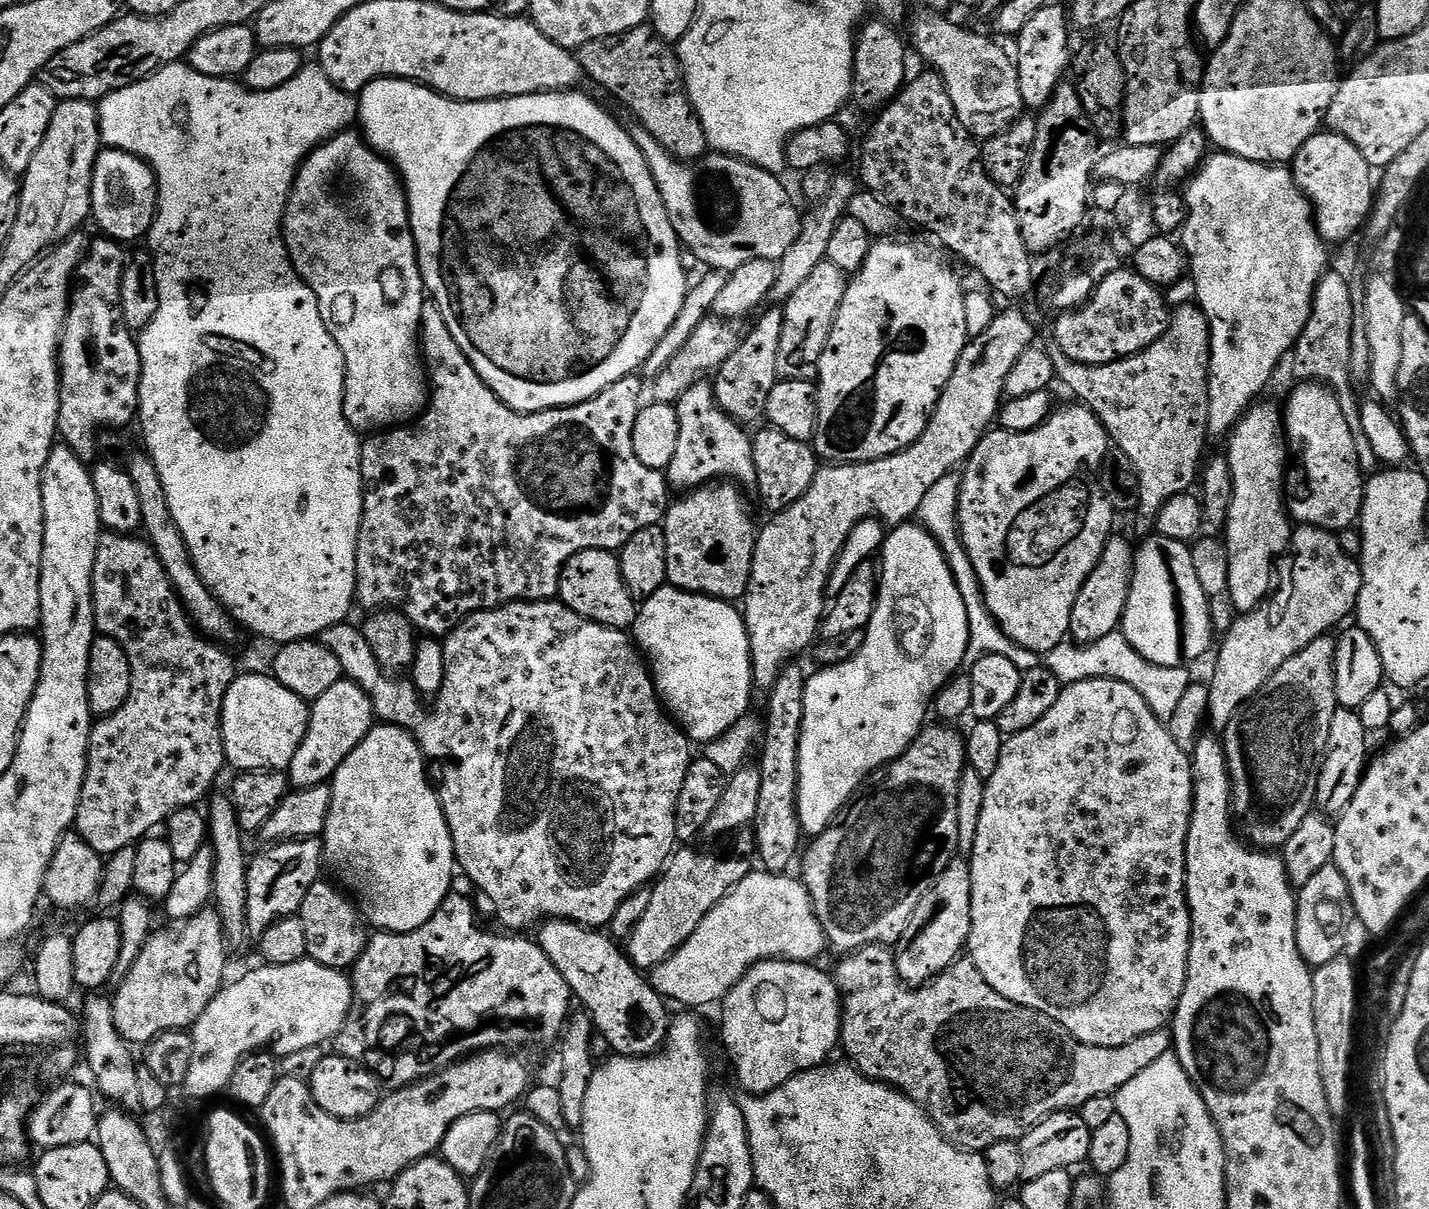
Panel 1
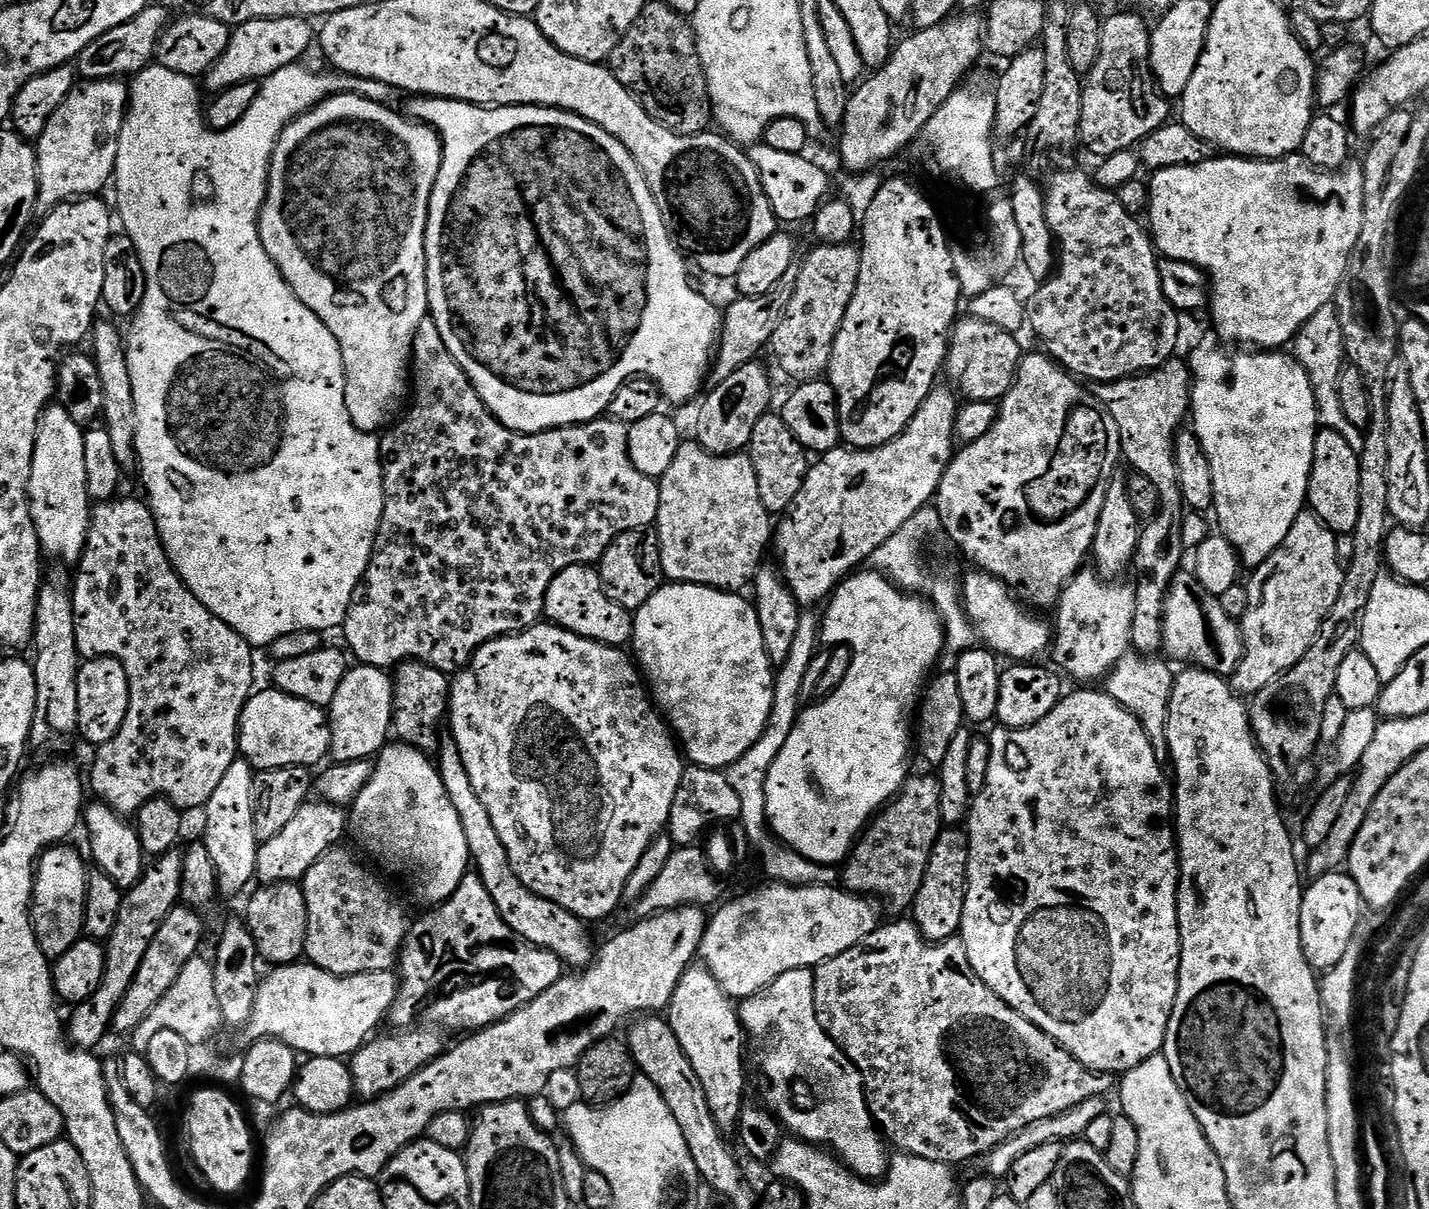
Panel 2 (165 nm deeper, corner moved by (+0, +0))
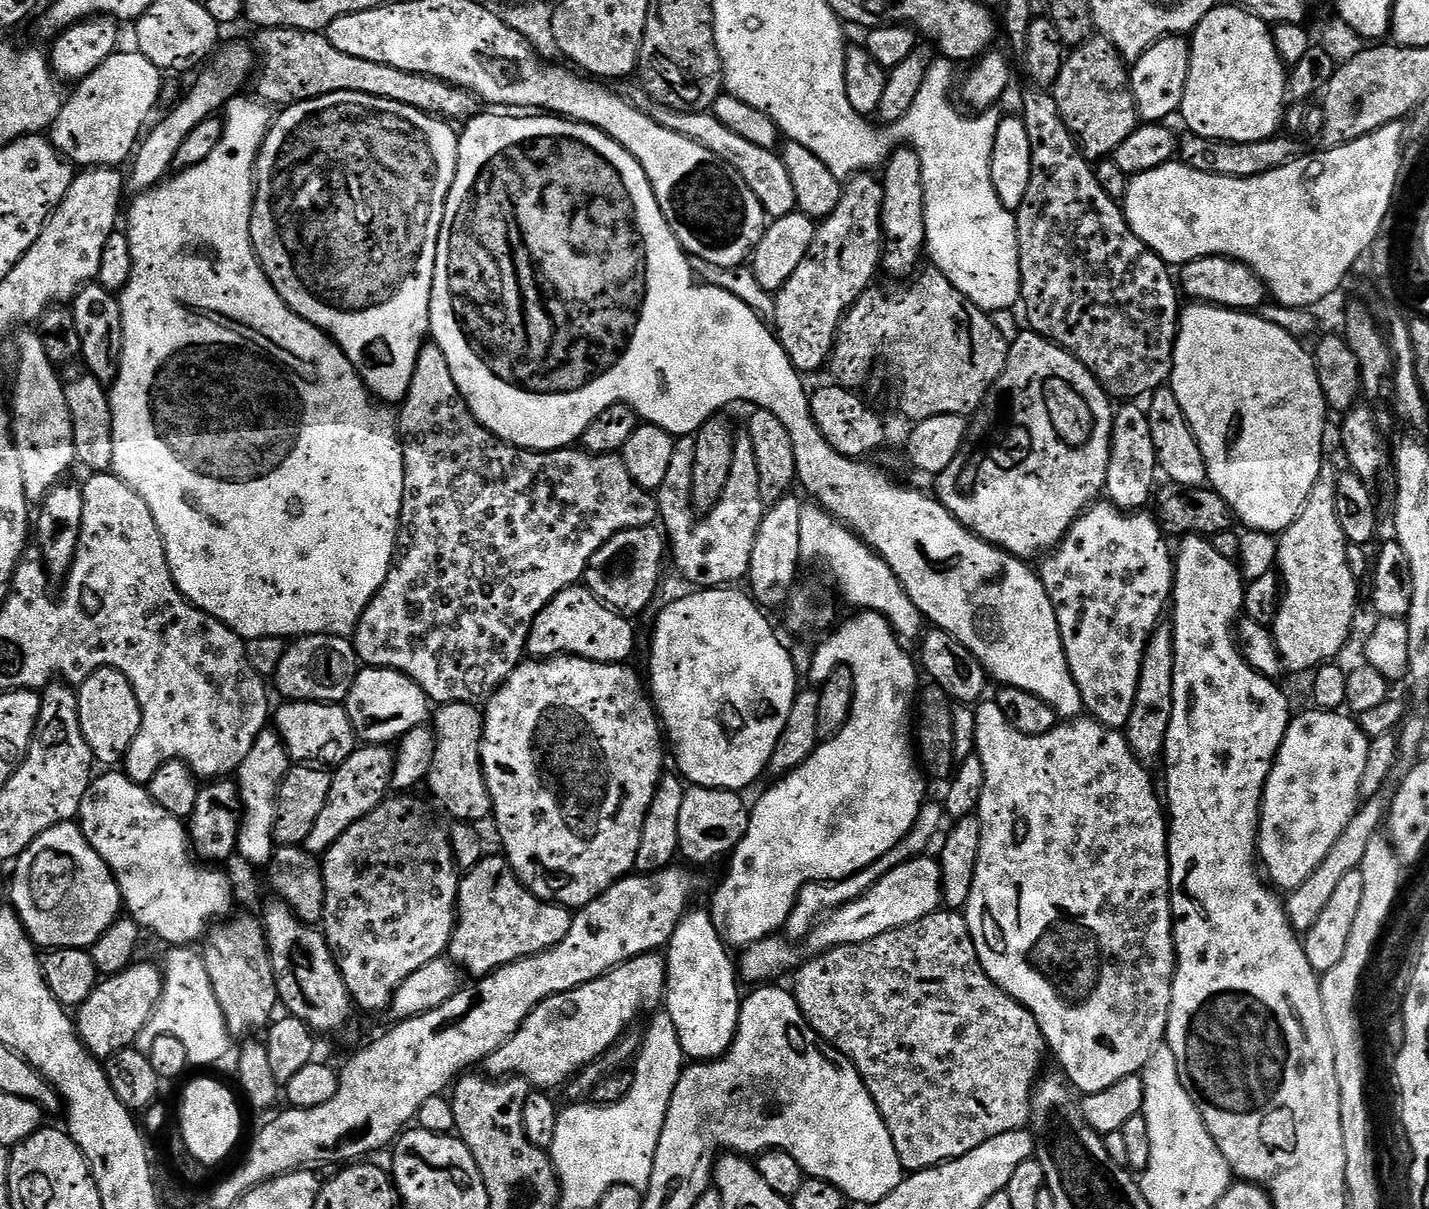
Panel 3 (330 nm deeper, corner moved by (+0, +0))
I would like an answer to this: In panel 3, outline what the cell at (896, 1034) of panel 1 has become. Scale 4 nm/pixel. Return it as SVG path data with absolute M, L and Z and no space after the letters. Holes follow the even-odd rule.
M937 910L918 922L910 922L886 934L878 934L878 938L870 938L870 942L843 944L808 959L812 960L806 961L804 965L801 963L795 969L797 972L794 995L798 1006L808 1025L823 1040L833 1044L858 1070L866 1090L870 1090L878 1106L878 1114L882 1114L886 1122L886 1130L890 1130L894 1150L898 1150L898 1158L905 1173L920 1172L924 1168L935 1168L937 1164L944 1164L954 1158L962 1158L962 1154L970 1154L970 1150L982 1146L982 1142L998 1138L998 1134L1019 1132L1029 1123L1032 1115L1032 1089L1036 1087L1041 1075L1044 1052L1046 1056L1044 1036L1040 1033L1038 1022L1030 1014L1030 1010L1010 998L982 970L980 959L974 950L974 938L968 929L968 918L963 911Z

